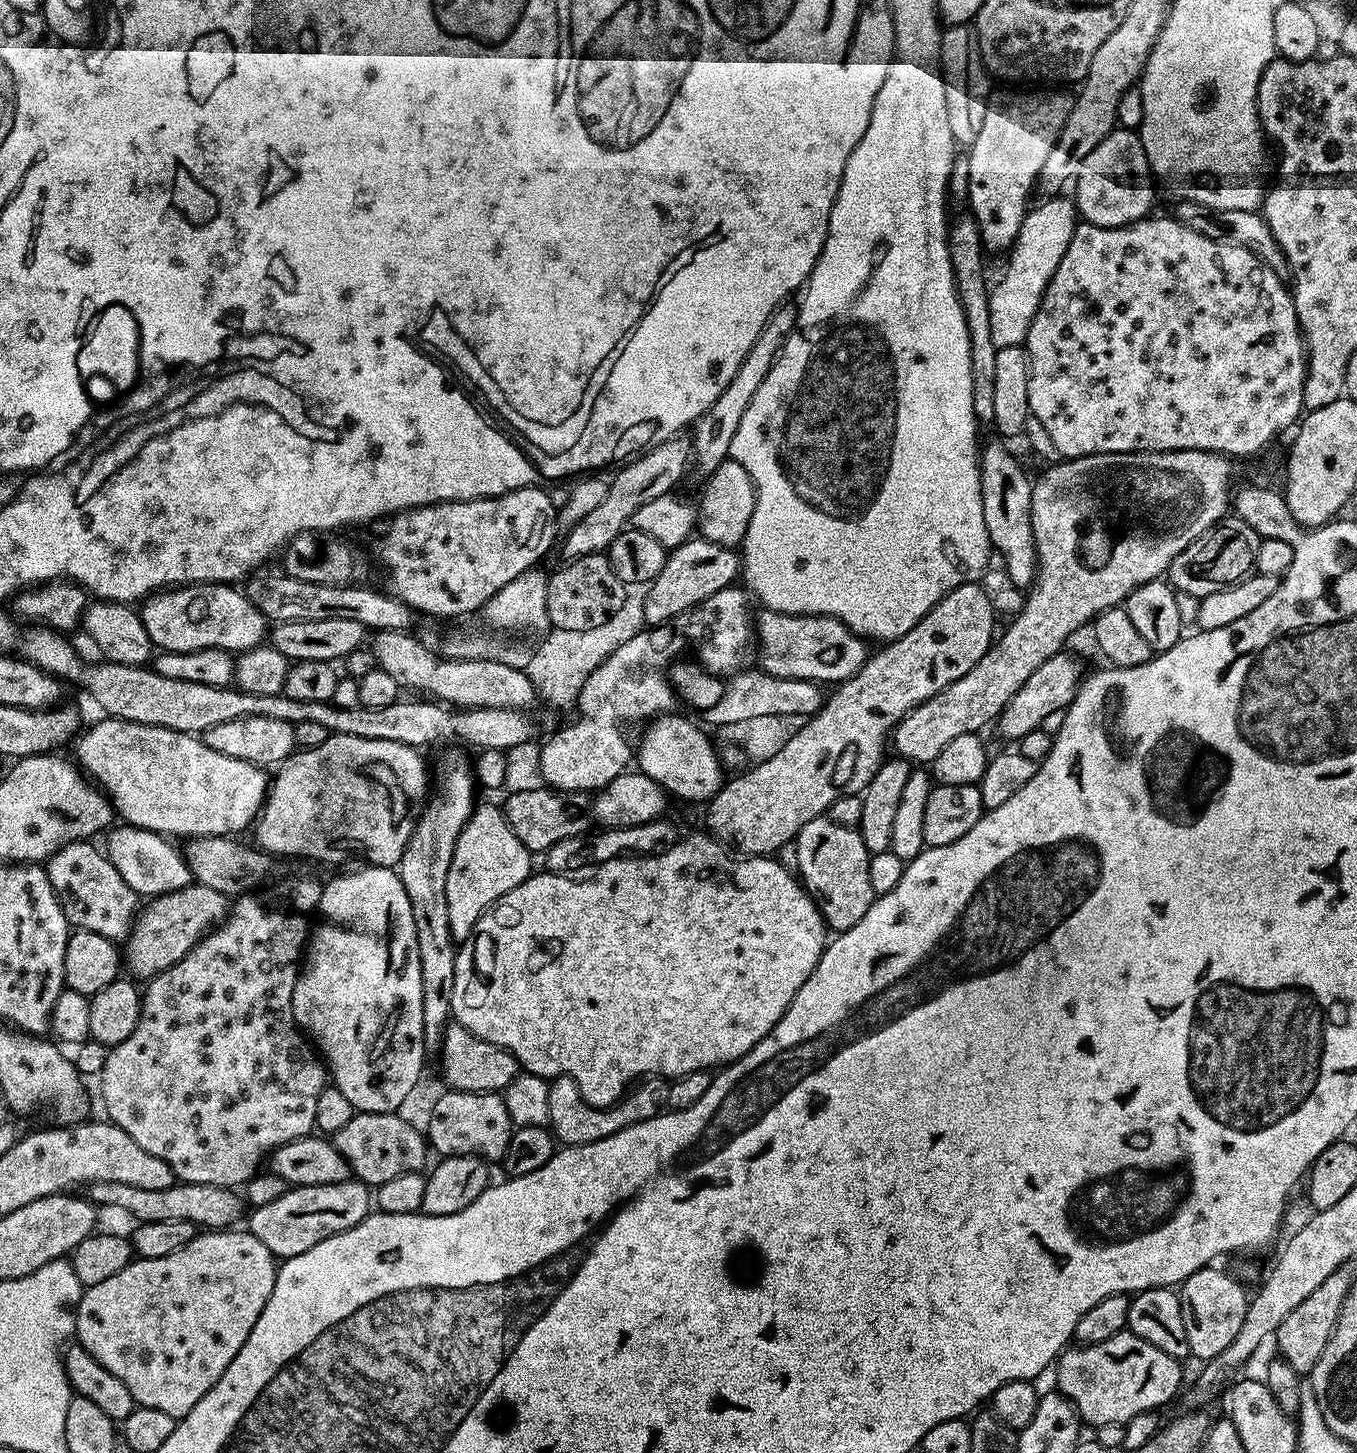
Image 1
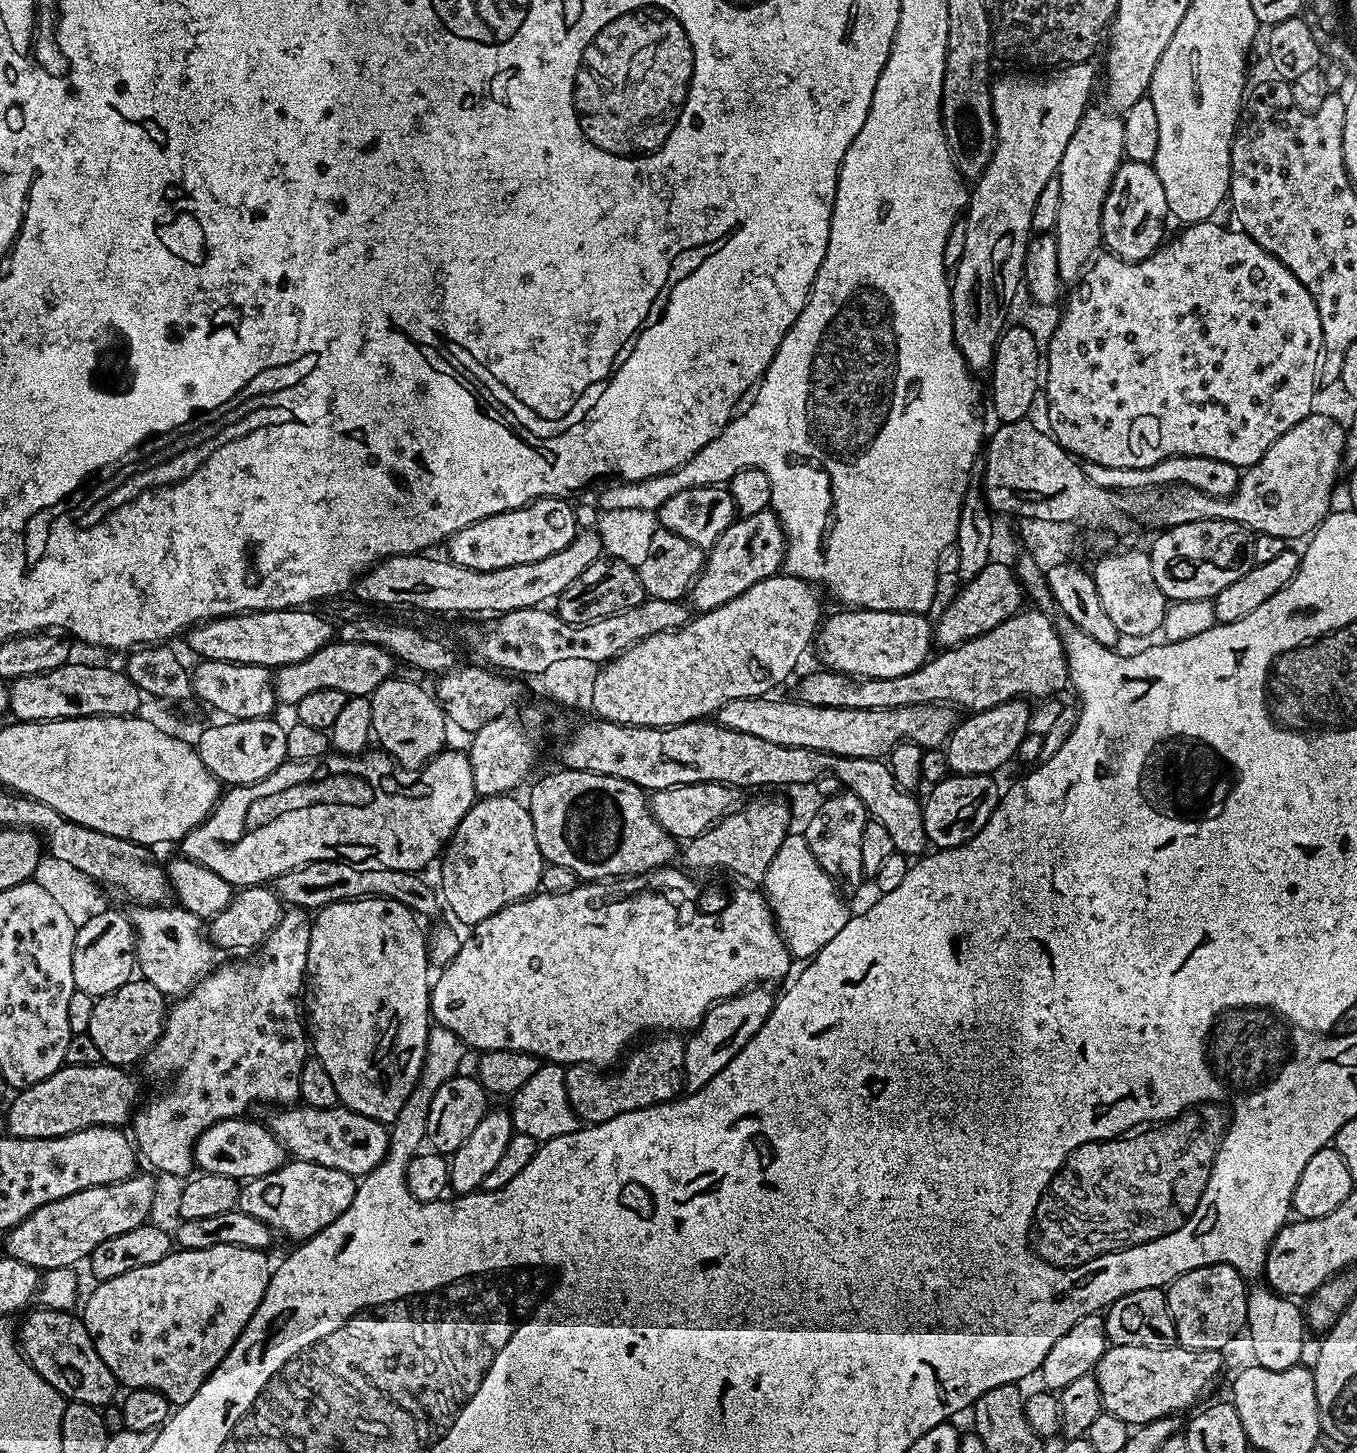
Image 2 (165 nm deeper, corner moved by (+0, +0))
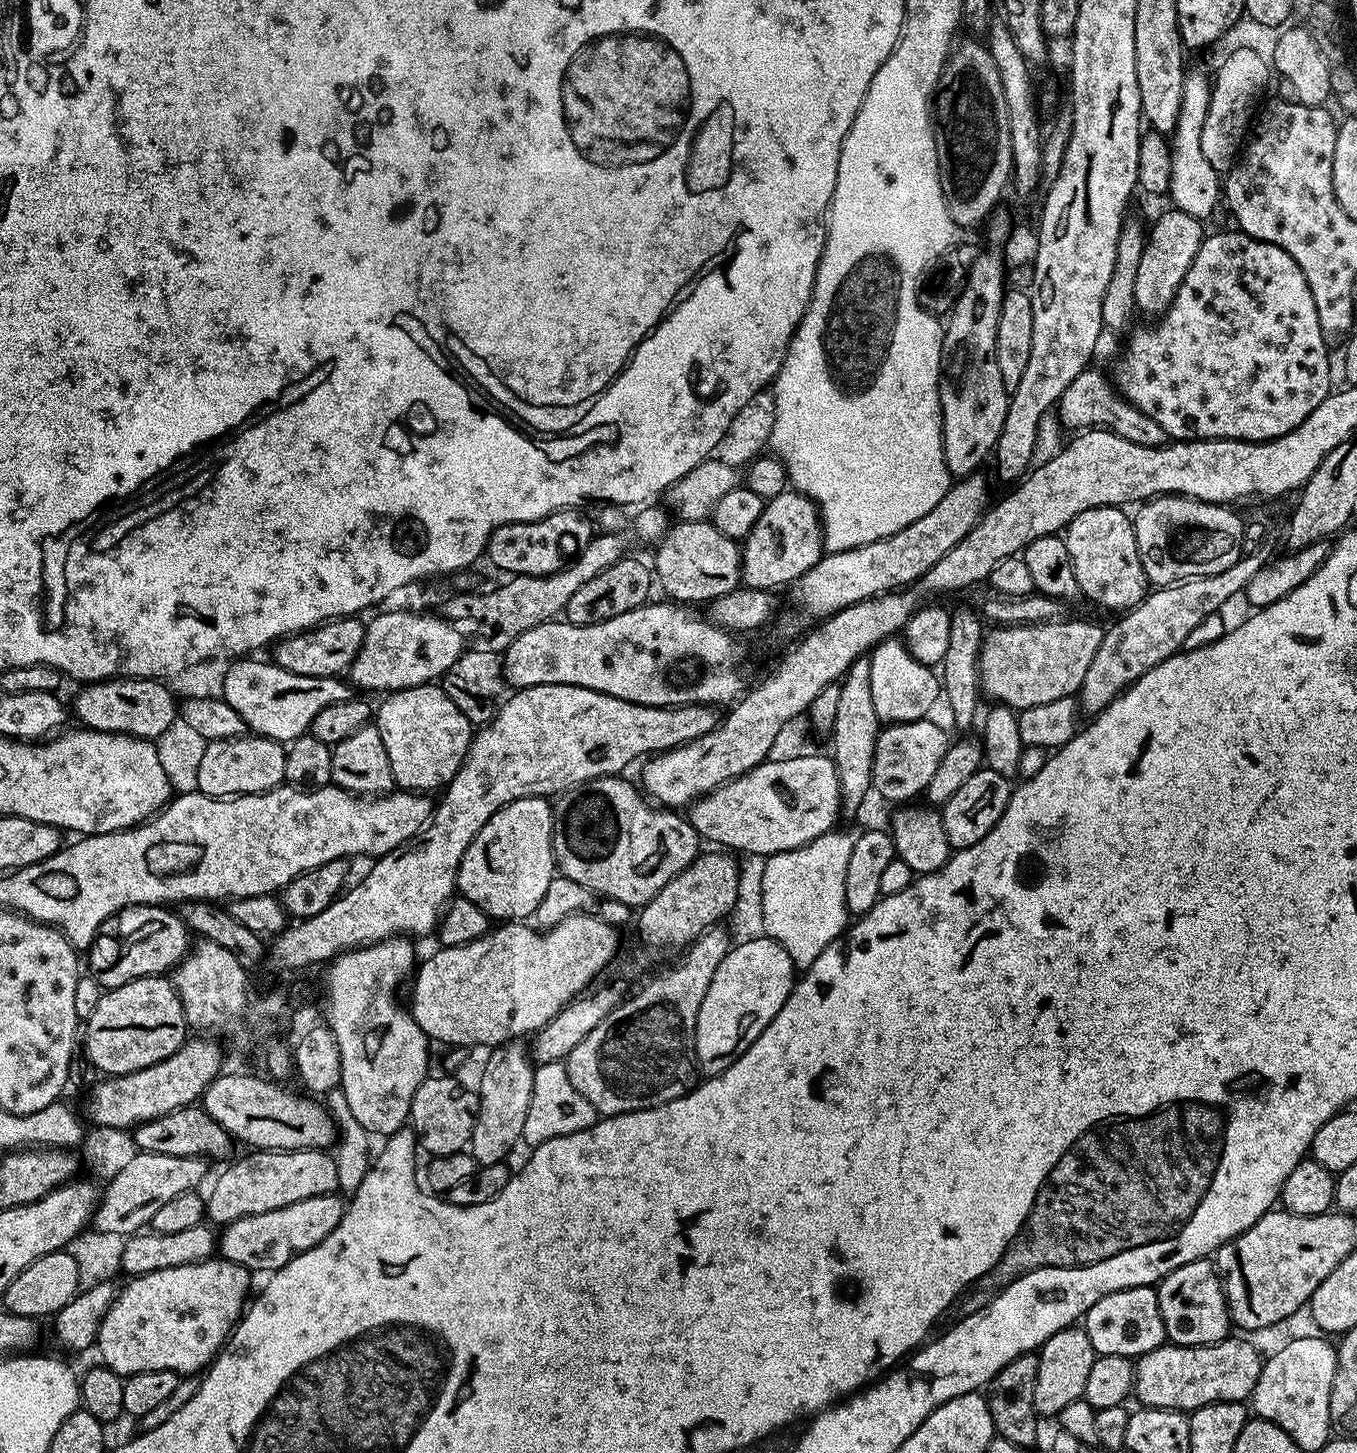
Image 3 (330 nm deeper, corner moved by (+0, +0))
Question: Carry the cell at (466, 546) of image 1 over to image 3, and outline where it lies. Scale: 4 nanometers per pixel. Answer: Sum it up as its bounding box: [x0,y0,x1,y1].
[486,510,594,576]

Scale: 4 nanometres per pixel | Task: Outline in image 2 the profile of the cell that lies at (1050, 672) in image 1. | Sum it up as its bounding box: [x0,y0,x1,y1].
[946,698,1032,776]

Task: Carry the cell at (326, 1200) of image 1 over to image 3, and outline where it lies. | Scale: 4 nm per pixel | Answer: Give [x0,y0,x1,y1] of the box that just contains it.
[206,1148,339,1226]

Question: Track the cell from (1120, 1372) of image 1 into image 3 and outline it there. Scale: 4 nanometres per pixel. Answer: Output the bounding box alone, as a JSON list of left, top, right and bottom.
[1134,1338,1262,1414]

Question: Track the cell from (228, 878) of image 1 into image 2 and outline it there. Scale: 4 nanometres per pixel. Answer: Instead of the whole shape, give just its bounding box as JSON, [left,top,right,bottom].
[274,860,442,918]

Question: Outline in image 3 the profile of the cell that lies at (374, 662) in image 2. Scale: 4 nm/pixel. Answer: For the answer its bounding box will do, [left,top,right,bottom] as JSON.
[347,611,466,694]

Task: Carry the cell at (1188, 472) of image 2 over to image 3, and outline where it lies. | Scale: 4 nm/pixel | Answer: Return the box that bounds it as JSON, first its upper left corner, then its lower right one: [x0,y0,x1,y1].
[1058,366,1168,446]

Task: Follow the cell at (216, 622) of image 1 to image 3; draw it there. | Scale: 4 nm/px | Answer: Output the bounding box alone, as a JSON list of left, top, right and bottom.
[271,616,366,678]

